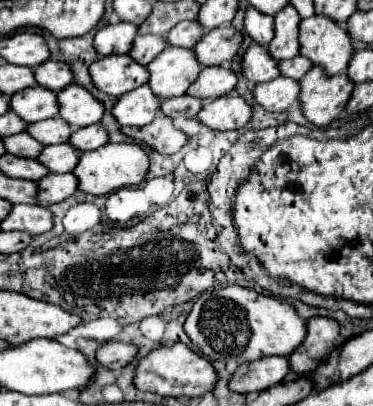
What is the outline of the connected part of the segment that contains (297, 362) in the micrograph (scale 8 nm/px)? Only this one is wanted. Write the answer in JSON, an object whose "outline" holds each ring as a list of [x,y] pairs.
{"outline":[[[314,316],[308,320],[308,334],[302,346],[290,354],[290,368],[298,374],[310,374],[328,360],[328,354],[336,348],[340,324],[334,318]]]}

